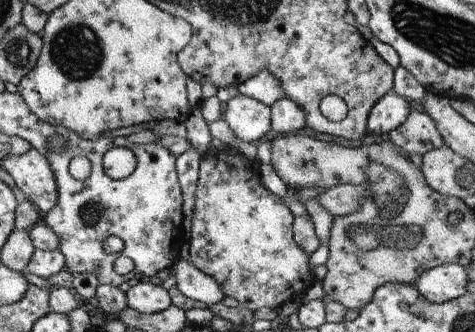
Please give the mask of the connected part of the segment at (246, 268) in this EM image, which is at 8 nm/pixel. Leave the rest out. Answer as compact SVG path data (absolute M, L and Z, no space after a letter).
M227 146L217 149L217 153L209 155L206 152L203 154L203 159L198 163L198 178L197 185L195 185L195 201L193 205L193 213L191 217L190 233L187 237L187 242L189 244L188 253L189 259L199 271L202 271L205 275L209 275L217 285L219 289L223 291L225 297L233 297L242 306L251 309L264 309L269 311L271 309L279 307L285 303L286 299L289 301L295 301L296 298L302 298L306 289L315 281L312 275L312 267L309 266L309 256L305 251L301 251L292 238L292 215L289 209L283 205L281 198L275 194L269 192L263 185L258 177L258 172L256 170L256 165L252 160L245 158L243 154L235 153L233 149L227 149Z

